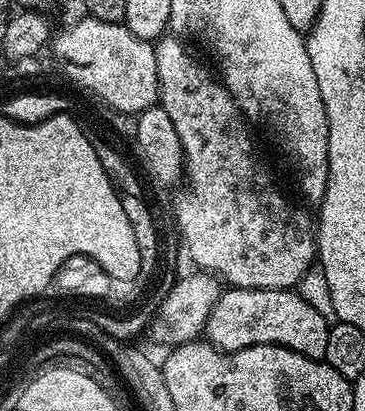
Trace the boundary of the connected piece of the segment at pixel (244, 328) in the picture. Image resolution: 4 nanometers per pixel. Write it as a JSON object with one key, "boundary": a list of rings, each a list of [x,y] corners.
{"boundary":[[[227,287],[210,312],[205,339],[222,352],[244,350],[248,346],[279,344],[313,360],[323,359],[331,325],[294,290],[256,290]]]}

